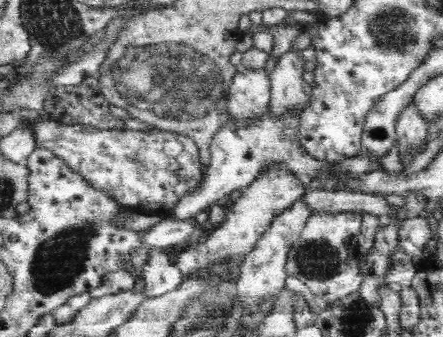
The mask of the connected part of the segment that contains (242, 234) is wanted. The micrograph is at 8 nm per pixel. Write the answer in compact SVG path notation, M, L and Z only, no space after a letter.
M269 163L259 171L257 179L251 181L241 192L235 202L227 202L225 219L216 228L209 229L200 241L188 243L186 249L174 260L173 264L184 278L227 257L246 256L253 251L256 241L267 231L274 218L291 207L293 201L297 201L307 191L303 182L292 171L285 169L282 163Z

